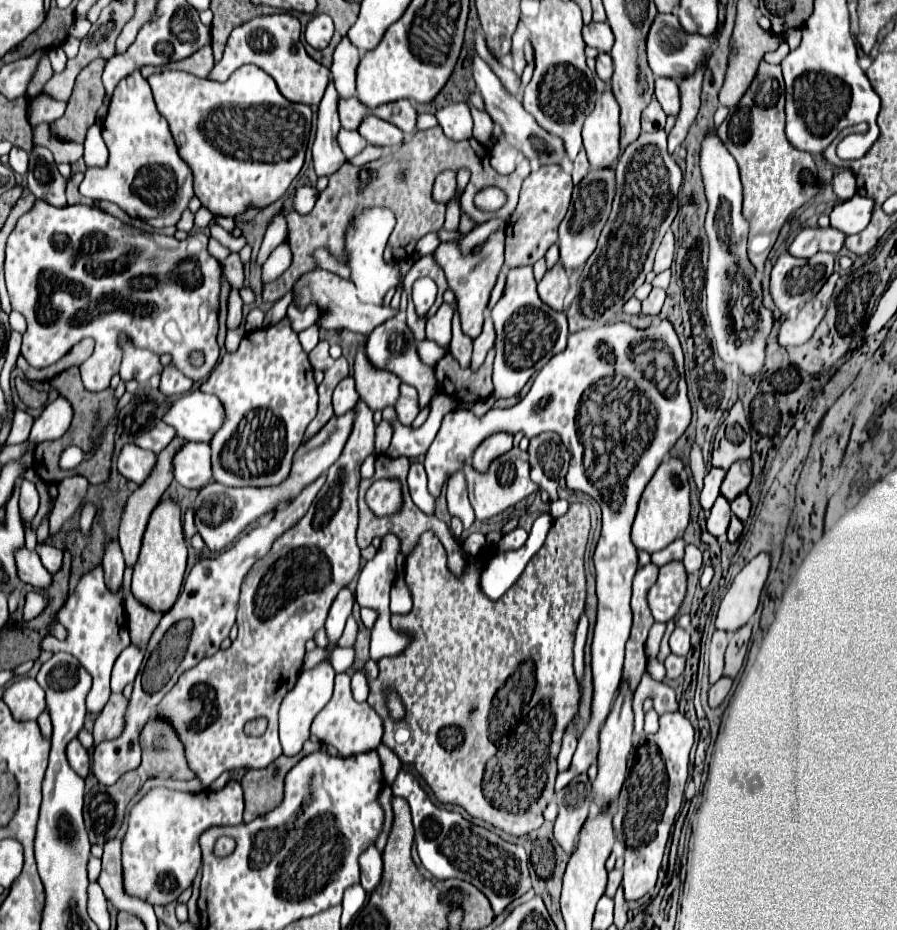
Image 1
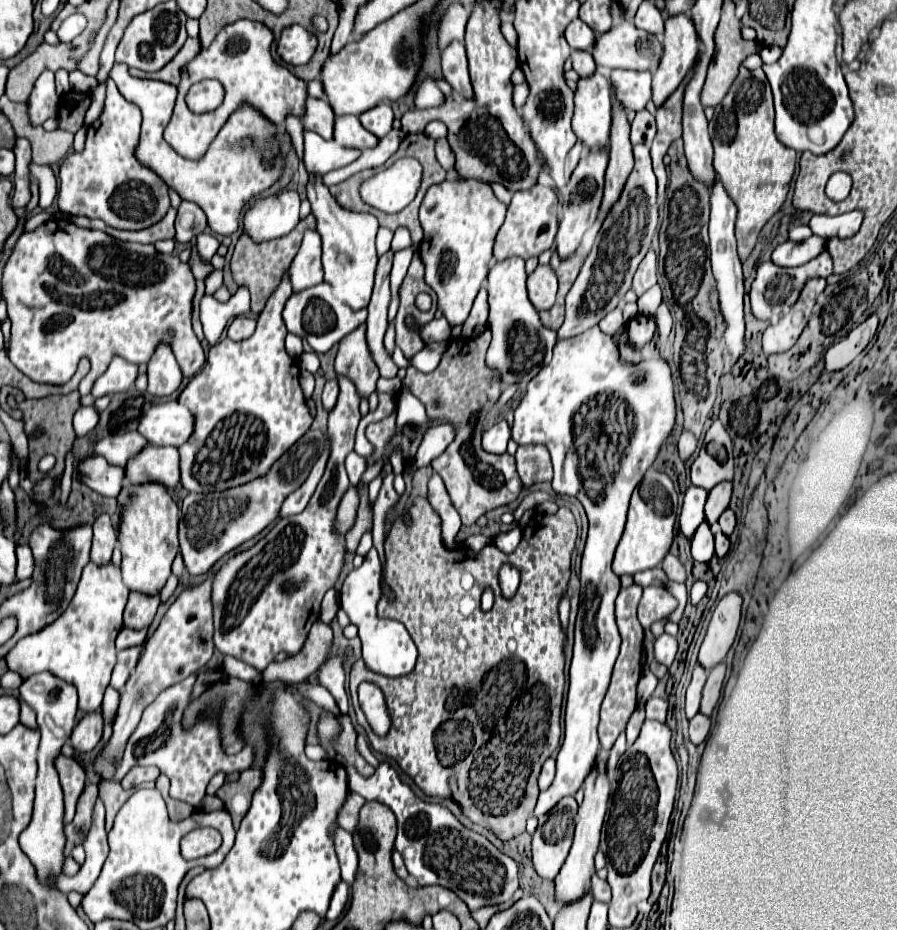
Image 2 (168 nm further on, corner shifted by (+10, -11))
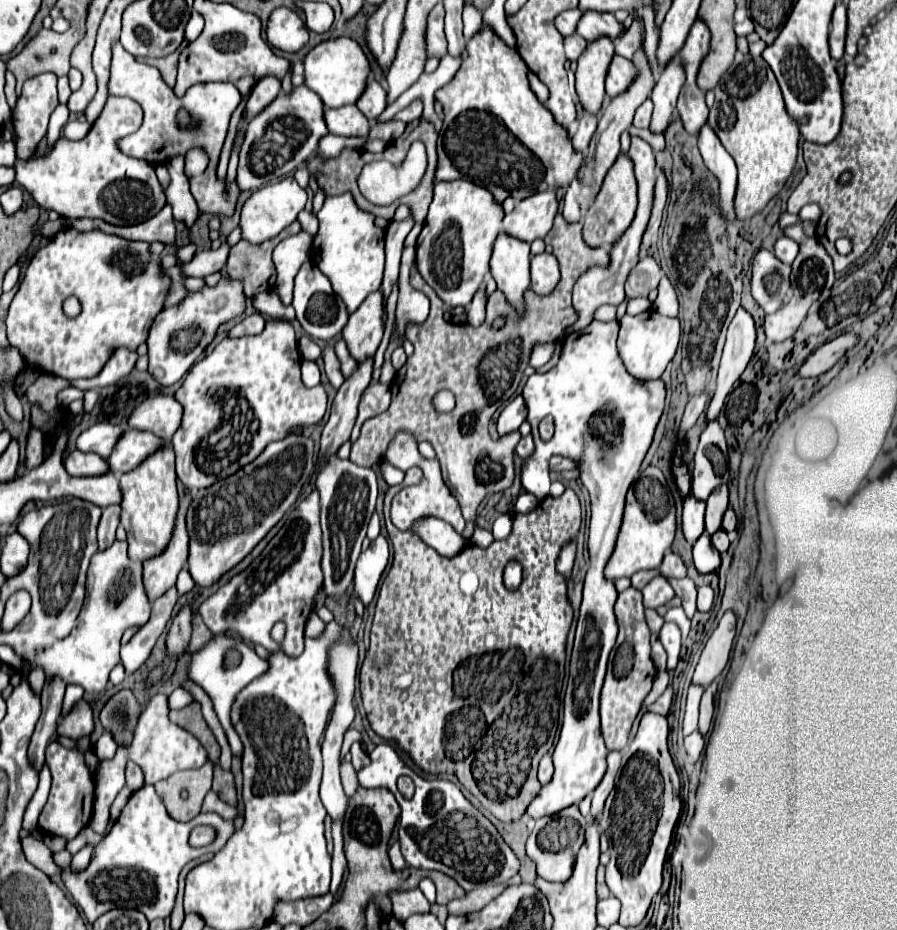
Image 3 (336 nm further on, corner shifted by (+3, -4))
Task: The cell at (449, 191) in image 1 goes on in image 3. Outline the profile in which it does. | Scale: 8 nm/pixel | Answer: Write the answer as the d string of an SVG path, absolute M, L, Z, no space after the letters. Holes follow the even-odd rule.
M440 181L434 185L434 201L416 245L418 271L448 307L466 307L490 271L492 245L504 219L502 203L472 181Z

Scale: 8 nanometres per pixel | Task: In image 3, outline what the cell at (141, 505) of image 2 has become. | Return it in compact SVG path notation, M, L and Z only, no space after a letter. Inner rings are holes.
M170 445L166 449L160 449L158 453L150 455L142 465L138 465L134 471L124 473L120 477L120 489L122 489L122 527L128 535L128 553L132 561L148 561L150 557L158 557L162 549L166 549L172 533L174 533L174 521L178 517L178 489L176 489L176 469L174 469L174 451Z

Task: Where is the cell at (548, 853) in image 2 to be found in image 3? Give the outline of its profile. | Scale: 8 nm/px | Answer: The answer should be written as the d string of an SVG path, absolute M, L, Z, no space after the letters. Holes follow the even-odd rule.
M532 833L526 843L528 857L536 863L536 871L546 881L566 881L574 869L574 857L578 847L582 845L582 837L568 843L568 847L560 851L546 851L538 845L538 833ZM536 835L536 839L534 839Z

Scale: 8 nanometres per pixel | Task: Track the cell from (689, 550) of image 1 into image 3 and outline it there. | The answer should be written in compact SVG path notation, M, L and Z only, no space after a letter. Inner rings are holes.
M668 551L662 565L660 565L660 571L666 575L666 577L684 577L686 575L686 565L684 561L680 559L680 555Z

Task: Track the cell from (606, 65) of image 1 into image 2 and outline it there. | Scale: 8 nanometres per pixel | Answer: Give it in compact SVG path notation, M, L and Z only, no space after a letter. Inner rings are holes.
M583 50L571 52L571 62L573 62L573 70L579 76L589 76L591 72L595 72L595 60L589 52L583 52Z

